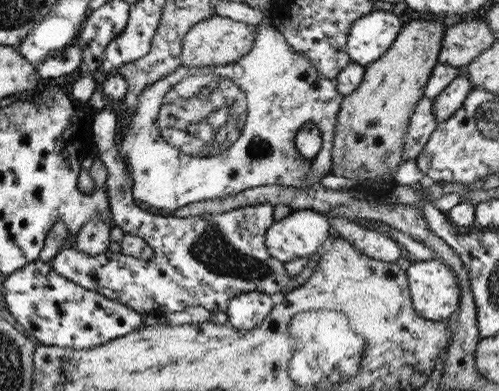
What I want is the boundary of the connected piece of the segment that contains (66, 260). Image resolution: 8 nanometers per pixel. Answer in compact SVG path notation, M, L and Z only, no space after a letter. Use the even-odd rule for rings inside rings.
M101 109L90 120L90 135L92 142L98 150L98 157L105 164L107 170L106 196L108 197L108 210L113 225L124 234L140 237L152 251L149 259L137 259L106 250L99 255L85 255L71 246L70 242L63 246L51 260L53 269L65 279L79 284L87 291L94 291L105 297L141 313L158 309L165 313L183 311L190 305L201 305L211 313L225 312L228 301L238 293L259 293L271 295L278 293L287 285L291 278L284 271L284 262L271 257L264 244L264 235L272 218L273 206L268 203L257 203L232 209L222 213L201 214L197 216L176 217L151 214L144 206L135 202L131 193L131 176L126 163L119 157L116 150L116 114L111 109Z

